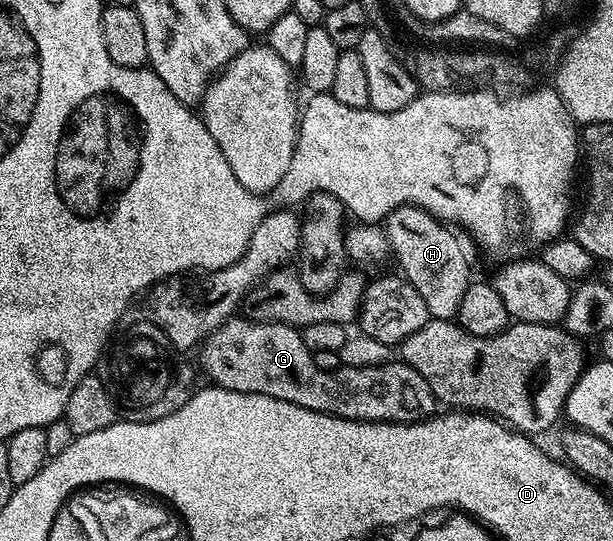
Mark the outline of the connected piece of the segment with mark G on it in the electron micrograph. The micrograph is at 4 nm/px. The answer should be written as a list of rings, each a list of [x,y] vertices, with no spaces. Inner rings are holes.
[[[231,318],[207,336],[200,345],[202,368],[211,385],[227,388],[244,394],[264,394],[268,398],[280,398],[292,402],[301,408],[327,412],[330,416],[339,416],[349,420],[382,420],[385,424],[414,424],[425,420],[436,412],[436,401],[432,386],[424,382],[420,370],[393,358],[386,364],[374,366],[346,366],[329,372],[320,370],[313,362],[311,350],[304,346],[301,331],[287,324],[276,322],[256,322],[245,318]]]

